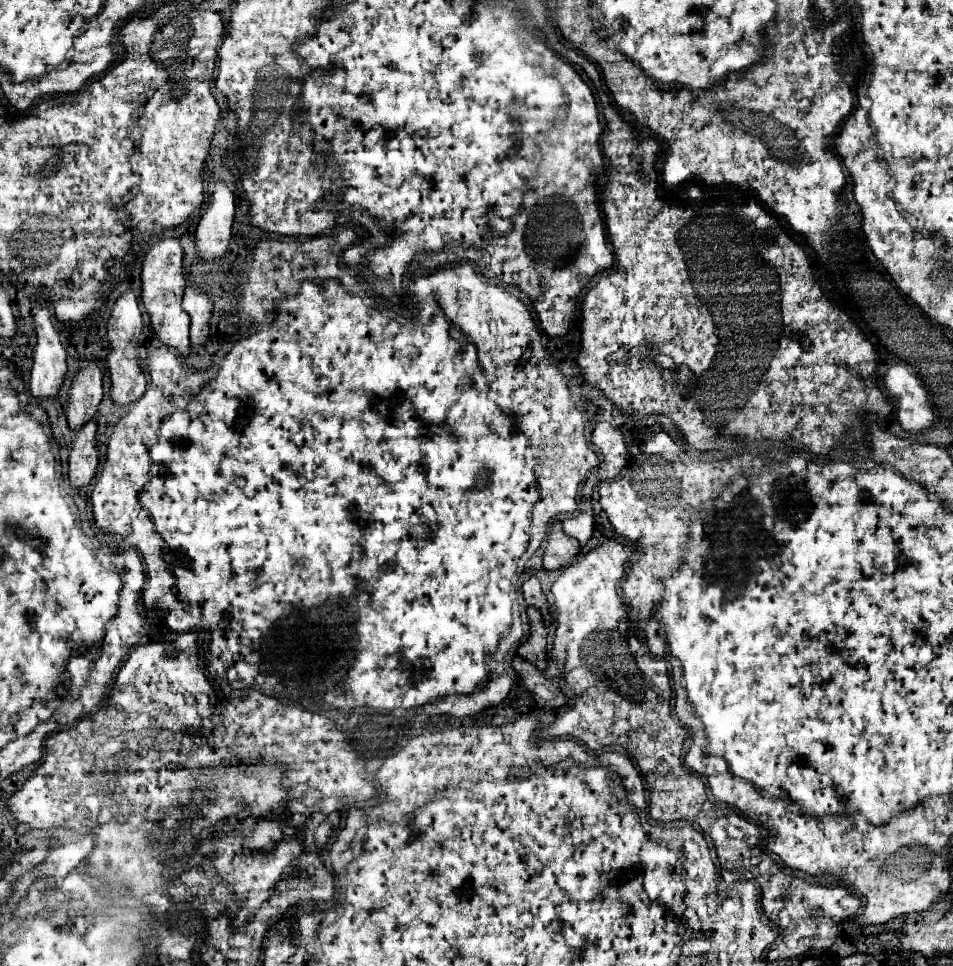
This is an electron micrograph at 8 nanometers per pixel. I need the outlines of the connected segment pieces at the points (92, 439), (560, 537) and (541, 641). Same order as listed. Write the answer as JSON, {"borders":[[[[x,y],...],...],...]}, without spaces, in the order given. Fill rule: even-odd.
{"borders":[[[[92,418],[74,432],[74,442],[70,446],[70,486],[82,490],[90,484],[98,470],[98,450],[96,450],[96,420]]],[[[554,522],[550,540],[548,540],[546,552],[544,552],[544,568],[546,570],[564,568],[574,556],[578,556],[578,552],[580,552],[578,540],[570,538],[568,534],[564,534],[562,524]]],[[[528,608],[530,612],[530,618],[534,618],[530,622],[530,634],[528,634],[528,640],[524,644],[520,644],[518,648],[518,654],[532,662],[536,668],[544,670],[546,668],[546,628],[542,624],[542,616],[540,614],[532,614],[532,612],[538,612],[536,608]]]]}

